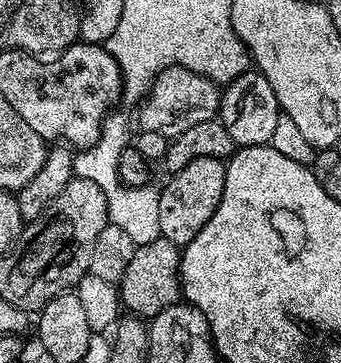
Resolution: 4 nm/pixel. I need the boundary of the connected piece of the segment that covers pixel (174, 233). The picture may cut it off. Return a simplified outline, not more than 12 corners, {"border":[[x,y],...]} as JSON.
{"border":[[195,158],[160,189],[161,239],[184,246],[223,198],[225,160]]}

